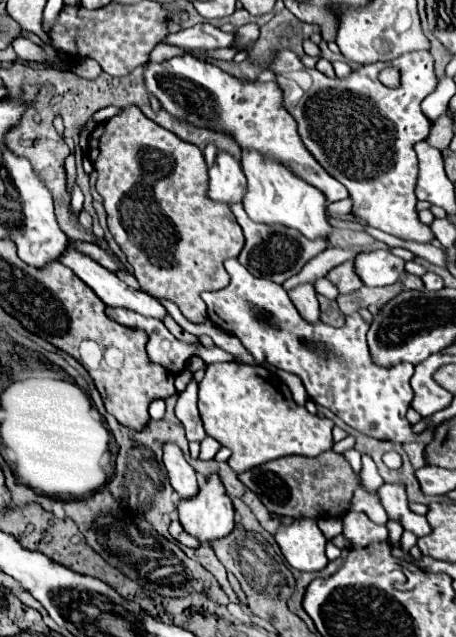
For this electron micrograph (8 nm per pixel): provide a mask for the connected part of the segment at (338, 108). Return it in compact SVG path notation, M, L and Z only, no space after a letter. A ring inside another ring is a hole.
M279 50L275 62L271 64L271 70L275 70L277 84L285 94L285 106L297 120L303 144L307 146L307 150L311 150L311 154L315 154L321 166L349 190L349 196L355 202L355 212L351 214L365 220L369 226L389 232L401 240L431 244L431 240L435 238L433 230L419 220L415 210L415 184L419 174L419 162L413 144L425 140L431 126L431 122L421 112L419 104L427 94L431 94L437 88L433 58L427 52L411 52L391 62L375 62L361 66L359 70L353 70L349 78L341 80L329 78L317 68L305 68L293 52ZM387 66L395 66L401 72L401 84L397 88L387 88L379 80L379 72Z

